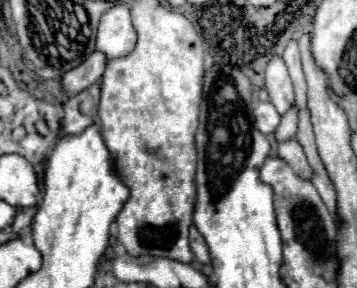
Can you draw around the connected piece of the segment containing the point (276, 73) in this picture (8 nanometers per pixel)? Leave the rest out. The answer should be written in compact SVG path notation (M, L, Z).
M273 56L265 70L265 88L269 92L269 100L275 104L279 114L285 114L293 104L293 84L287 72L287 66L281 56Z

